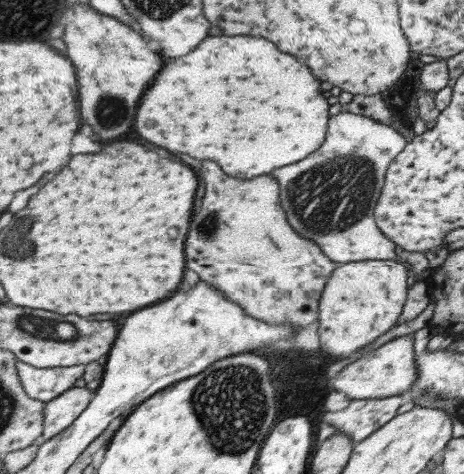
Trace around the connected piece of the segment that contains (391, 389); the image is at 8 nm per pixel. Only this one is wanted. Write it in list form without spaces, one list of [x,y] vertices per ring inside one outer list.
[[[417,333],[395,337],[374,349],[367,357],[357,358],[354,363],[345,366],[333,377],[335,389],[345,393],[351,400],[385,399],[385,397],[401,396],[402,392],[411,391],[418,376],[414,350],[414,342],[417,339]]]

